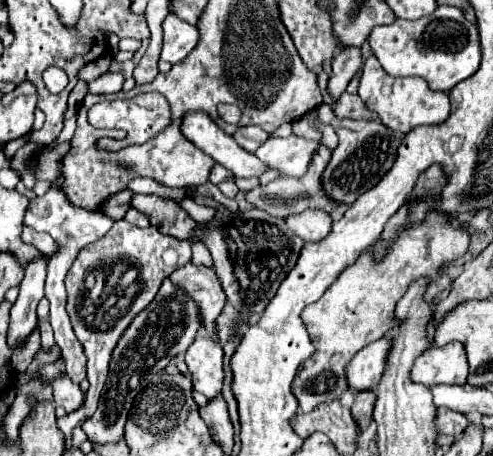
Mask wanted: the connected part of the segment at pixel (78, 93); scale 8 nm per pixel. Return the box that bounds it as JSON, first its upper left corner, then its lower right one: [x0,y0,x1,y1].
[67,81,87,119]

